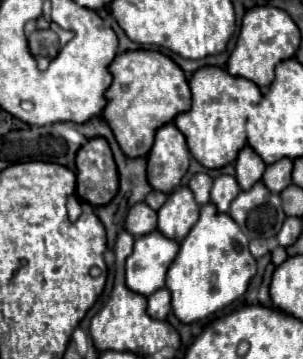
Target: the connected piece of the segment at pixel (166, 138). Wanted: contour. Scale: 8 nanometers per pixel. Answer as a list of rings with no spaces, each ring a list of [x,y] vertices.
[[[173,122],[165,124],[155,134],[155,144],[147,156],[147,178],[155,190],[169,192],[179,186],[189,168],[189,150],[185,136]]]

